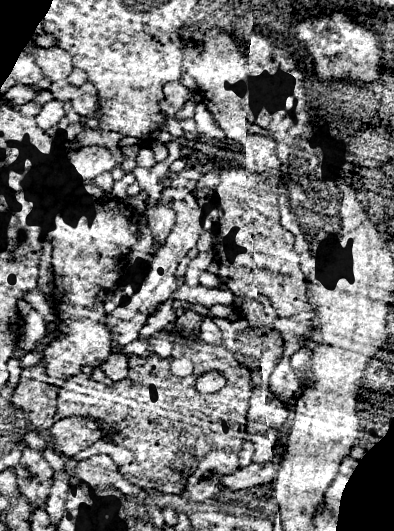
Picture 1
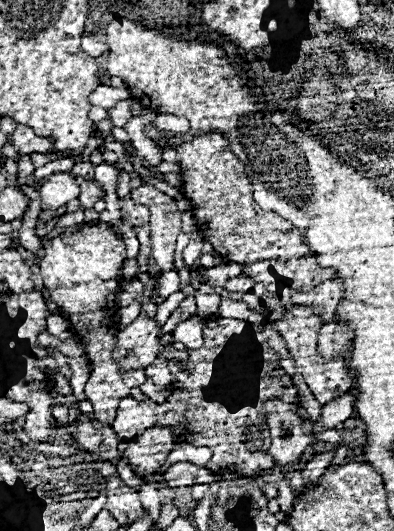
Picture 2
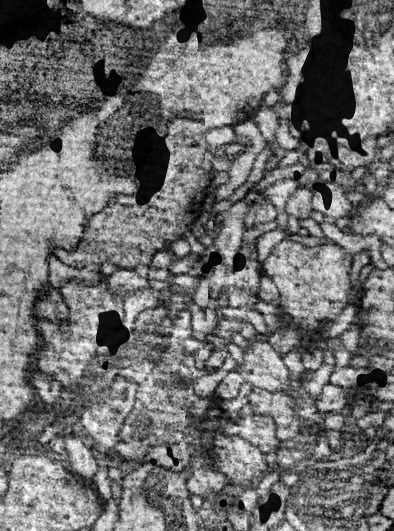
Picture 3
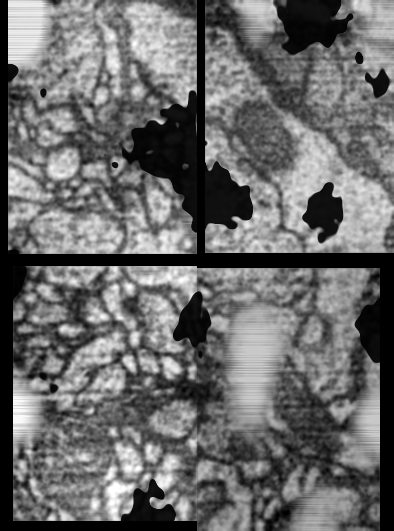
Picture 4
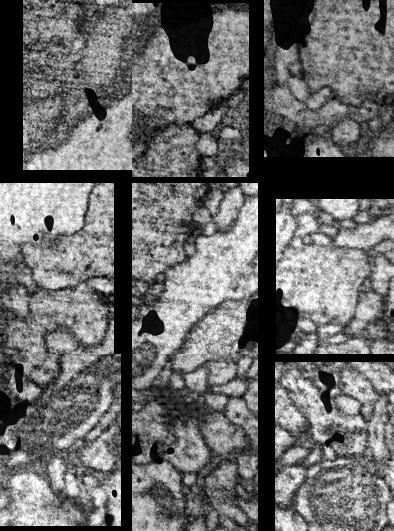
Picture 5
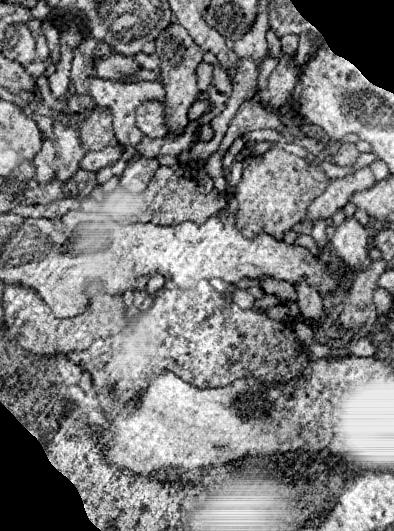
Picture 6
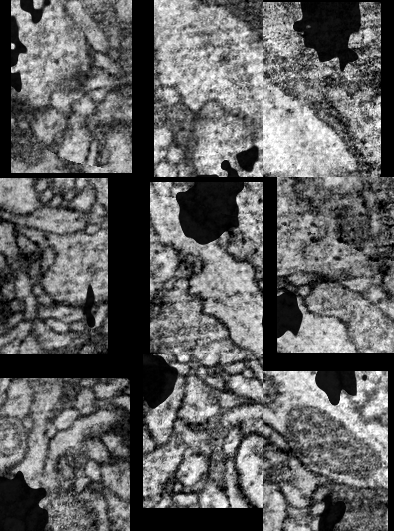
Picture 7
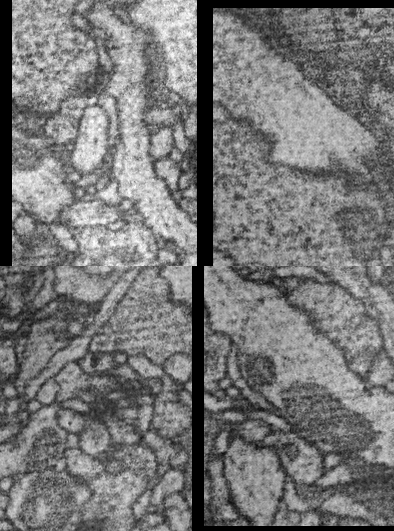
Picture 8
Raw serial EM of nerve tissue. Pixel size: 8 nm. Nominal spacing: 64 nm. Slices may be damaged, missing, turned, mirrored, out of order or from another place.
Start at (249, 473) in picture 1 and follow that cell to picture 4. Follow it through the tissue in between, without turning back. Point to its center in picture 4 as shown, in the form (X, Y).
(342, 411)

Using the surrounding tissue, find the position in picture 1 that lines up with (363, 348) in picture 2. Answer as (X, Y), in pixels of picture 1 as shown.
(317, 390)

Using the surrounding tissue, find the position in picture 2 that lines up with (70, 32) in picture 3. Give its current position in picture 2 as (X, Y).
(324, 46)

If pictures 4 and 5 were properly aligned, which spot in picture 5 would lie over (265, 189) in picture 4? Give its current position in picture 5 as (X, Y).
(107, 193)

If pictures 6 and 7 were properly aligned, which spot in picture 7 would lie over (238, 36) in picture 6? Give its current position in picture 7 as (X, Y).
(15, 424)

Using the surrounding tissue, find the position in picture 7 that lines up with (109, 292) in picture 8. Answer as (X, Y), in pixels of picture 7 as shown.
(103, 296)

